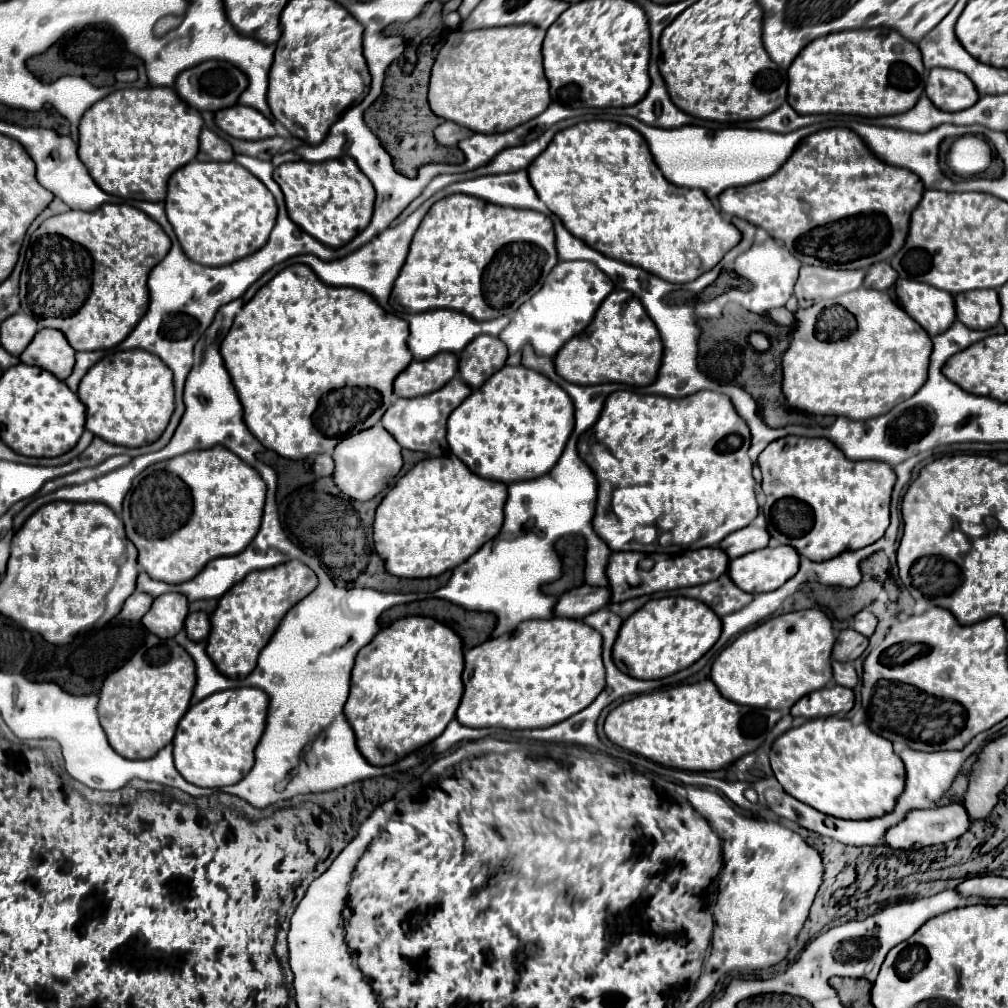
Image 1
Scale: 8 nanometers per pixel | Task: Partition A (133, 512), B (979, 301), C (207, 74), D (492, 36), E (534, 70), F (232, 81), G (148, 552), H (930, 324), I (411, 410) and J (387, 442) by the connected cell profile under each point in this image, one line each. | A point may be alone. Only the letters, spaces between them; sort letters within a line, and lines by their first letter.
A G
B
C F
D E
H
I
J

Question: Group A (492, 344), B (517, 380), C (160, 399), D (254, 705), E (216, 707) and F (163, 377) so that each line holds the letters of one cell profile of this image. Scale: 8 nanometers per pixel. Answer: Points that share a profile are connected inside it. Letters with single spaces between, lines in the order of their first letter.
A
B
C F
D E

